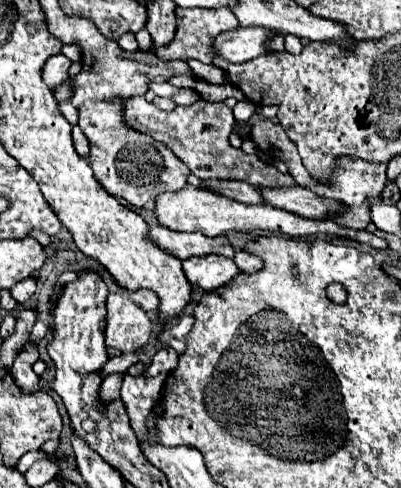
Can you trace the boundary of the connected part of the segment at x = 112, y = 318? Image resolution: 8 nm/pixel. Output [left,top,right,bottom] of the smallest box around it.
[106,292,152,352]

